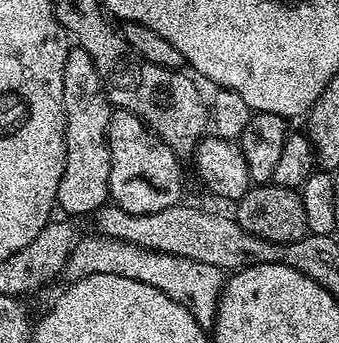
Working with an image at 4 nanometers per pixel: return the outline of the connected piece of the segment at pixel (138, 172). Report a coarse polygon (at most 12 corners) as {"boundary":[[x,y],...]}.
{"boundary":[[112,110],[109,199],[129,213],[180,202],[183,171],[132,111]]}

